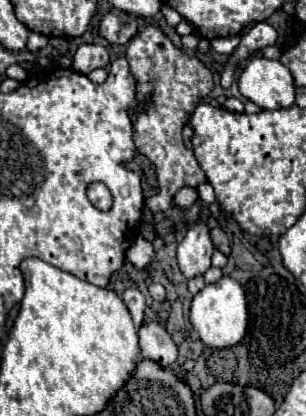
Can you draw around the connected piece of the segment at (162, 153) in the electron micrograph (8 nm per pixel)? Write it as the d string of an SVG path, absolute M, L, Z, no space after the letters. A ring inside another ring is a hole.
M156 26L144 28L130 40L126 60L136 78L136 98L140 100L134 124L134 144L136 150L154 164L156 172L159 192L145 200L145 206L155 214L171 207L170 196L174 196L182 186L196 188L206 180L200 164L194 158L194 152L184 148L182 128L196 104L212 92L214 82L212 72L202 60L186 56L186 52L176 48Z

